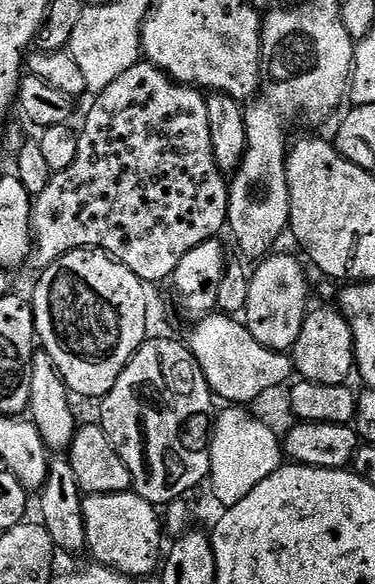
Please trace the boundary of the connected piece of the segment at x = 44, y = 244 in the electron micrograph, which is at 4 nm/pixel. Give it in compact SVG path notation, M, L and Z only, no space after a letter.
M138 63L131 67L131 71L123 71L111 87L107 87L101 93L92 98L93 106L85 117L85 126L80 126L78 139L78 154L71 167L54 173L49 186L41 193L36 194L31 205L31 232L33 235L33 248L31 250L31 265L37 271L46 269L51 263L55 263L65 253L76 249L102 249L109 256L114 257L122 265L126 265L139 280L152 283L152 281L168 282L173 272L179 267L183 255L187 251L195 251L199 243L212 241L218 236L220 229L226 228L229 220L229 186L226 174L221 172L215 159L215 151L211 147L211 127L207 124L206 94L200 88L191 85L182 85L164 73L162 69L156 69L148 63Z

